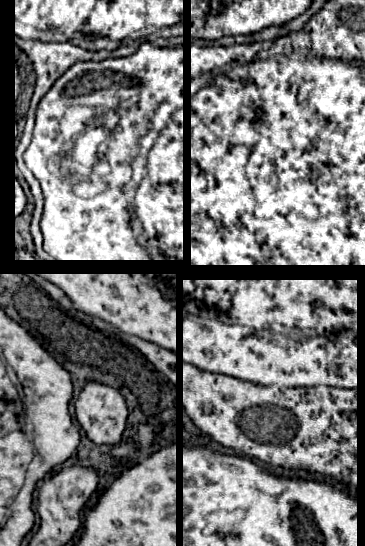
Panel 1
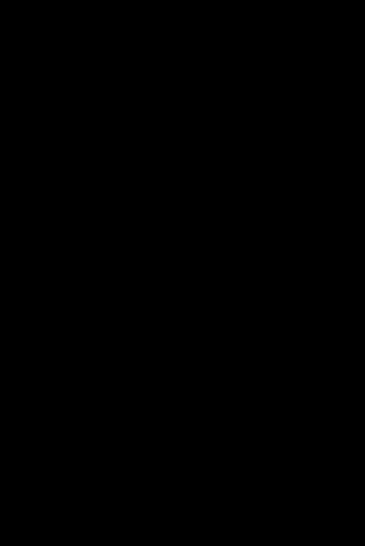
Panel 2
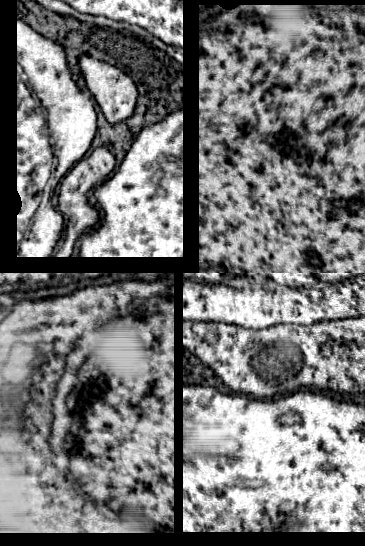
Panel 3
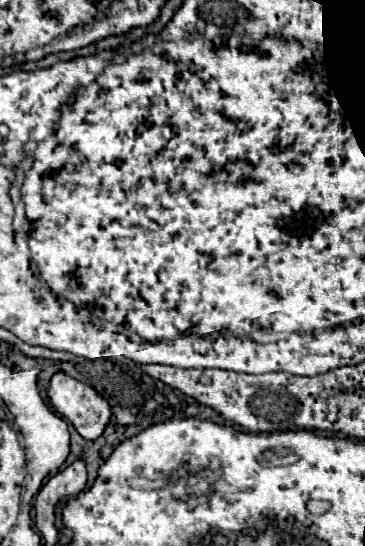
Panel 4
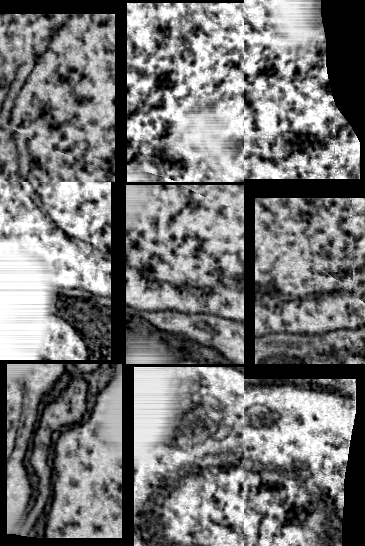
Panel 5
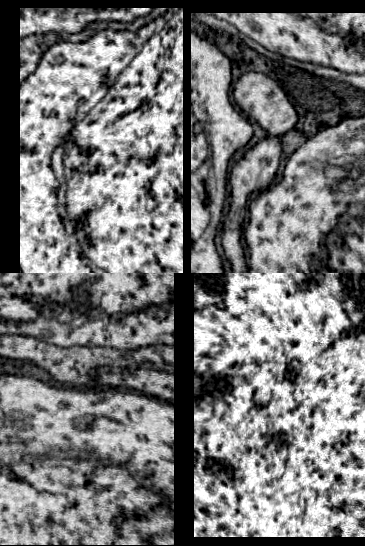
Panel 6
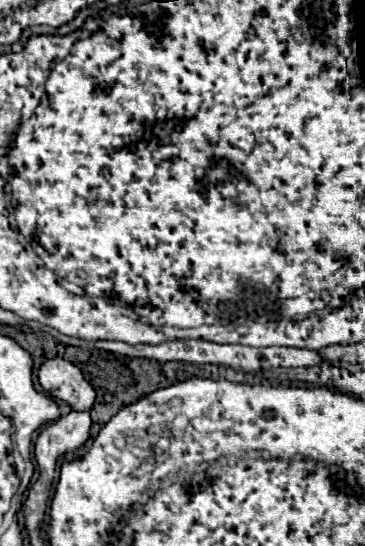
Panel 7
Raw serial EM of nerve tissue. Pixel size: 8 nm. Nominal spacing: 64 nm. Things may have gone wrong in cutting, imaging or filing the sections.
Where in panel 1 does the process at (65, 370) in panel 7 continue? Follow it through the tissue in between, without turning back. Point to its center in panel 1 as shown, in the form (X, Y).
(101, 409)

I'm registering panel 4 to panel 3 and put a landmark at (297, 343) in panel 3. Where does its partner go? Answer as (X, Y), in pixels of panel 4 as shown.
(292, 390)

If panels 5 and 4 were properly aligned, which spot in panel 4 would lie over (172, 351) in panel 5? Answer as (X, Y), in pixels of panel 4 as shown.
(176, 404)

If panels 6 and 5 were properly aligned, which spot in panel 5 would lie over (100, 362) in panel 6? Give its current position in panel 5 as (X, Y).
(296, 348)

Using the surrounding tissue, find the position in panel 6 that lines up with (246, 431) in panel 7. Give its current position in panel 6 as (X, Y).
(55, 420)

